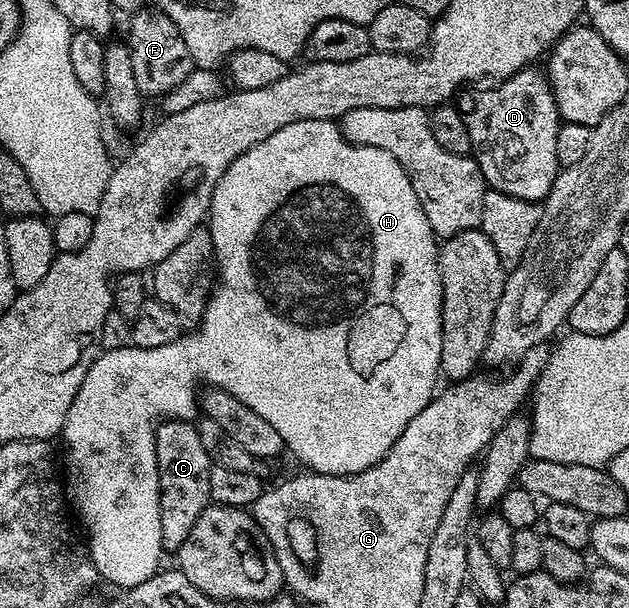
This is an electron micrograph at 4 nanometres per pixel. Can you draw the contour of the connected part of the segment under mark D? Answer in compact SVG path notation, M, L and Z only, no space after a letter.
M537 68L520 70L504 82L498 82L488 88L462 89L456 95L455 102L467 124L467 133L471 135L472 157L477 159L486 183L492 189L515 196L519 200L540 203L548 198L559 173L555 156L555 136L563 124L563 119L557 113L548 77L542 71L540 74L533 69Z

